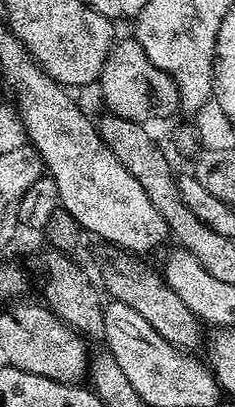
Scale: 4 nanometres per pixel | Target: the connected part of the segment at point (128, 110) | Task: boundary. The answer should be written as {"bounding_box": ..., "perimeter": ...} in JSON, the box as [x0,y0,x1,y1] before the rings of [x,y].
{"bounding_box":[101,37,179,125],"perimeter":[[[133,37],[119,38],[110,48],[102,66],[101,87],[102,99],[113,114],[143,125],[149,124],[149,119],[166,119],[173,111],[179,110],[178,86],[172,77],[168,77],[168,73],[156,69],[156,65],[148,61],[144,49]]]}

